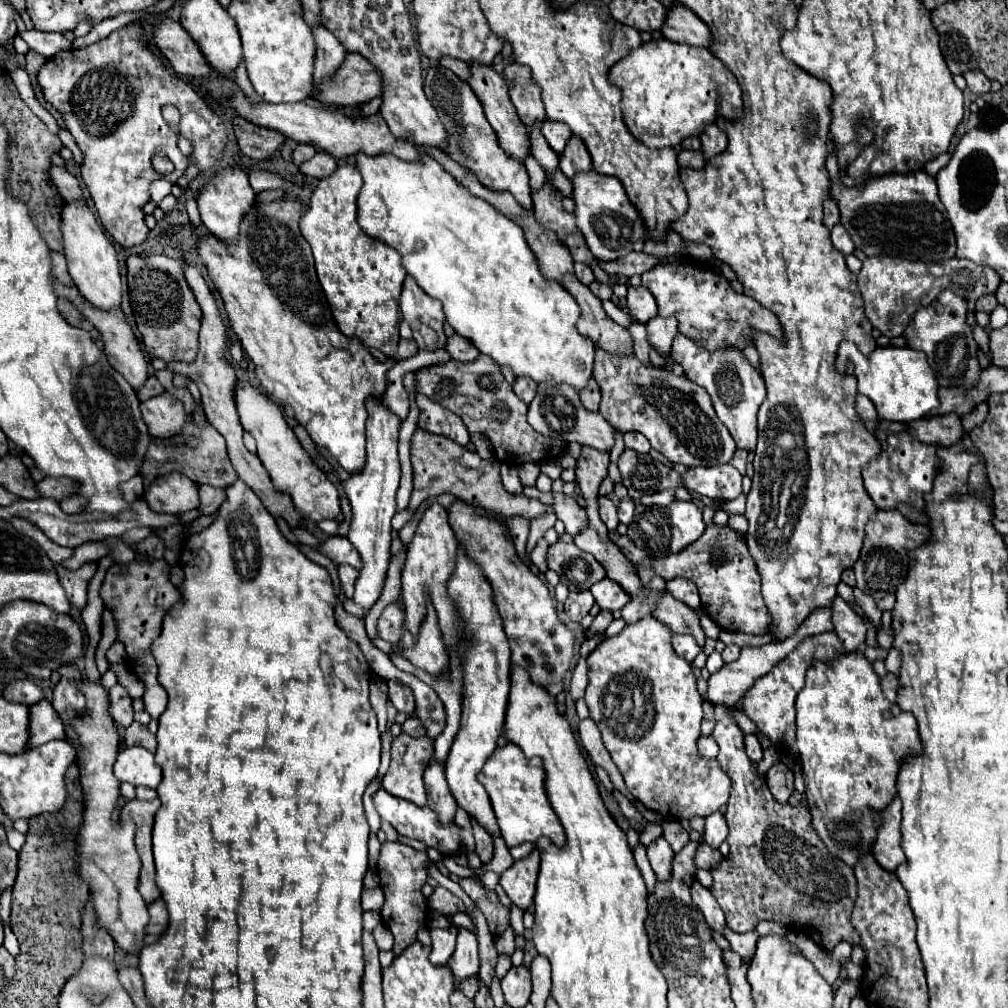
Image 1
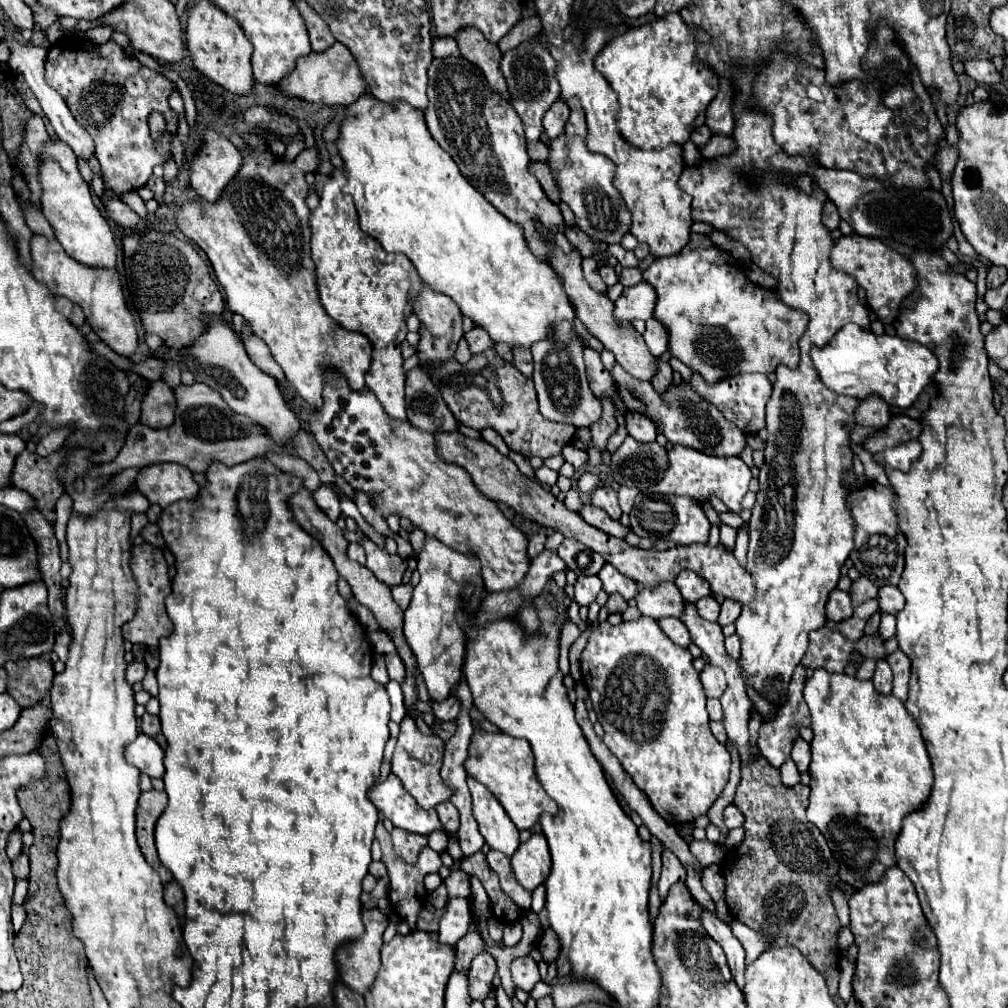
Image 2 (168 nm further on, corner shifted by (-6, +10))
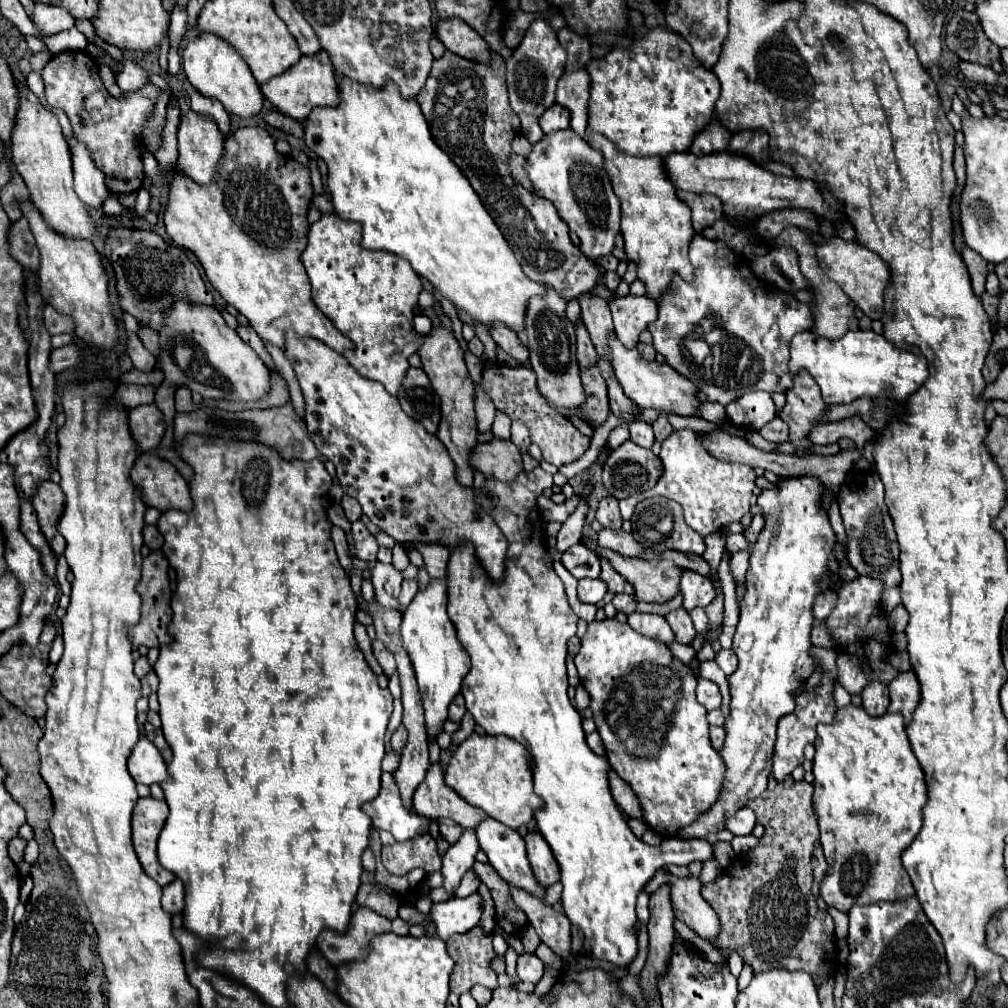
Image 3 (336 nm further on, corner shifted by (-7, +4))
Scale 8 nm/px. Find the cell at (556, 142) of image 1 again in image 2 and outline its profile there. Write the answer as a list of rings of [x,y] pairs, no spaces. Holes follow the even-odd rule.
[[[557,100],[551,104],[547,114],[543,116],[543,128],[549,138],[561,136],[565,132],[565,124],[569,120],[569,106],[563,100]]]

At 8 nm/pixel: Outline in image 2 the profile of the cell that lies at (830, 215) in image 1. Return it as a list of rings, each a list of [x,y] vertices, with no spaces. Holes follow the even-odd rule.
[[[831,200],[825,202],[823,222],[829,226],[829,230],[835,230],[835,228],[839,226],[839,222],[841,222],[841,216],[839,216],[839,212],[837,212],[837,206],[835,206]]]

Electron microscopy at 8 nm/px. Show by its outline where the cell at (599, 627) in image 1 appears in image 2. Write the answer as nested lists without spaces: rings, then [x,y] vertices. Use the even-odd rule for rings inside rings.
[[[611,594],[609,596],[609,600],[607,600],[609,614],[621,614],[625,608],[627,608],[627,602],[623,600],[623,596],[619,596],[619,594]]]

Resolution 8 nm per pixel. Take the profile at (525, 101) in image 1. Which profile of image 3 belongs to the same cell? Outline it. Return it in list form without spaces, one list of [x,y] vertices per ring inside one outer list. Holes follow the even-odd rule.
[[[534,20],[530,28],[526,30],[520,46],[514,50],[514,54],[506,60],[506,82],[510,92],[510,106],[516,114],[526,112],[536,118],[544,114],[546,108],[554,104],[554,92],[556,82],[562,76],[566,66],[566,50],[558,44],[556,32],[550,28],[544,20]]]

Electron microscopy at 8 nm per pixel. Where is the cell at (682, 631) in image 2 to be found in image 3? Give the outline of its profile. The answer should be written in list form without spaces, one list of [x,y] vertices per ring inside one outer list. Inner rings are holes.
[[[632,612],[627,617],[627,623],[642,636],[656,638],[664,644],[674,642],[674,634],[670,630],[670,624],[664,616],[658,614],[644,614],[644,612]]]

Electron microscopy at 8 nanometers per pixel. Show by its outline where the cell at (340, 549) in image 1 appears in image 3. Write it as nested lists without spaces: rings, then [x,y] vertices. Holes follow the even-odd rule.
[[[376,562],[372,568],[372,582],[374,582],[374,592],[376,600],[384,608],[394,608],[400,610],[398,606],[398,594],[400,594],[400,584],[402,584],[402,572],[394,570],[392,564],[382,564]]]

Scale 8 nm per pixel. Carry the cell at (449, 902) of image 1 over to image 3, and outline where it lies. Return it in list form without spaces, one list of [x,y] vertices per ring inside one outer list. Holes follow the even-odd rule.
[[[468,870],[468,872],[464,874],[464,878],[462,878],[460,886],[456,888],[456,896],[458,896],[458,898],[466,898],[466,896],[474,894],[474,892],[478,890],[478,886],[480,886],[478,876],[474,874],[474,870]]]

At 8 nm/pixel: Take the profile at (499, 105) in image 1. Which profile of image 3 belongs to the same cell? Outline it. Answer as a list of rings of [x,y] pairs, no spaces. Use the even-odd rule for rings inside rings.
[[[438,20],[436,24],[436,36],[438,40],[454,54],[468,58],[468,60],[478,60],[486,62],[490,58],[490,48],[484,42],[480,34],[474,34],[466,22],[458,20]]]

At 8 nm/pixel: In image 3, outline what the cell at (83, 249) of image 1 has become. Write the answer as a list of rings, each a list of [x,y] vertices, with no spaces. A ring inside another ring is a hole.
[[[22,90],[18,98],[18,118],[12,130],[12,160],[30,190],[30,200],[56,232],[92,240],[96,226],[88,214],[88,208],[74,192],[70,148],[62,136],[58,118],[30,90]]]

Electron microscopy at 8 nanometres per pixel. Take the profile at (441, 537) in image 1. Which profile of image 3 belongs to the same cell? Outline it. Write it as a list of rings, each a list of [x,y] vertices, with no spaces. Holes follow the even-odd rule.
[[[432,580],[428,588],[418,592],[414,602],[410,602],[410,606],[404,610],[402,642],[418,680],[426,716],[426,732],[428,738],[434,740],[442,732],[442,724],[448,718],[448,704],[460,692],[460,684],[470,670],[470,656],[462,650],[454,624],[446,614],[446,580]]]

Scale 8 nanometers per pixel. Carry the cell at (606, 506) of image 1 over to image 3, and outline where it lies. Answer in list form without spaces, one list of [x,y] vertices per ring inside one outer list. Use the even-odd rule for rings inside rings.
[[[612,496],[602,498],[600,506],[598,506],[598,512],[596,512],[596,520],[604,528],[620,530],[622,528],[622,516],[620,516],[620,510],[618,510],[618,500],[614,500]]]

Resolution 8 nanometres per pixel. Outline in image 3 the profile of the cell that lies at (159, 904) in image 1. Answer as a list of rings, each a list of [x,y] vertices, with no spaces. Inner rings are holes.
[[[174,880],[174,882],[170,882],[170,886],[164,888],[162,908],[170,914],[178,914],[184,910],[184,884],[182,884],[182,880]]]

